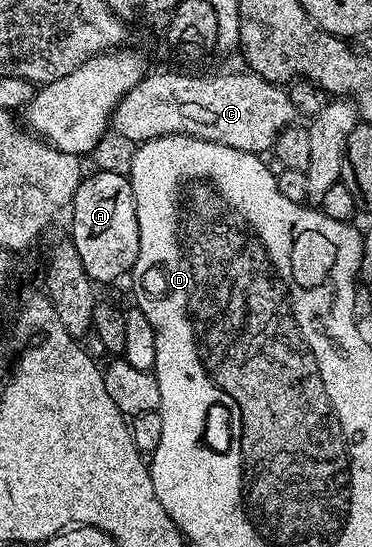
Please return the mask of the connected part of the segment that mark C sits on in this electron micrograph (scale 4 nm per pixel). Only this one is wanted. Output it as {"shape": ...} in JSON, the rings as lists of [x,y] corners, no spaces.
{"shape":[[[177,71],[146,74],[114,109],[112,130],[138,145],[168,135],[190,135],[264,156],[272,152],[281,130],[294,122],[294,107],[284,86],[268,83],[252,73],[244,74],[180,75]]]}

